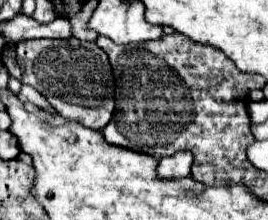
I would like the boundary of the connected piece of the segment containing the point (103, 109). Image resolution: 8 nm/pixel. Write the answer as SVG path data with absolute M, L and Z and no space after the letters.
M36 39L16 43L16 61L22 69L22 83L38 89L40 95L66 119L78 121L92 129L104 129L114 113L114 77L108 57L96 43L80 43L78 39Z

